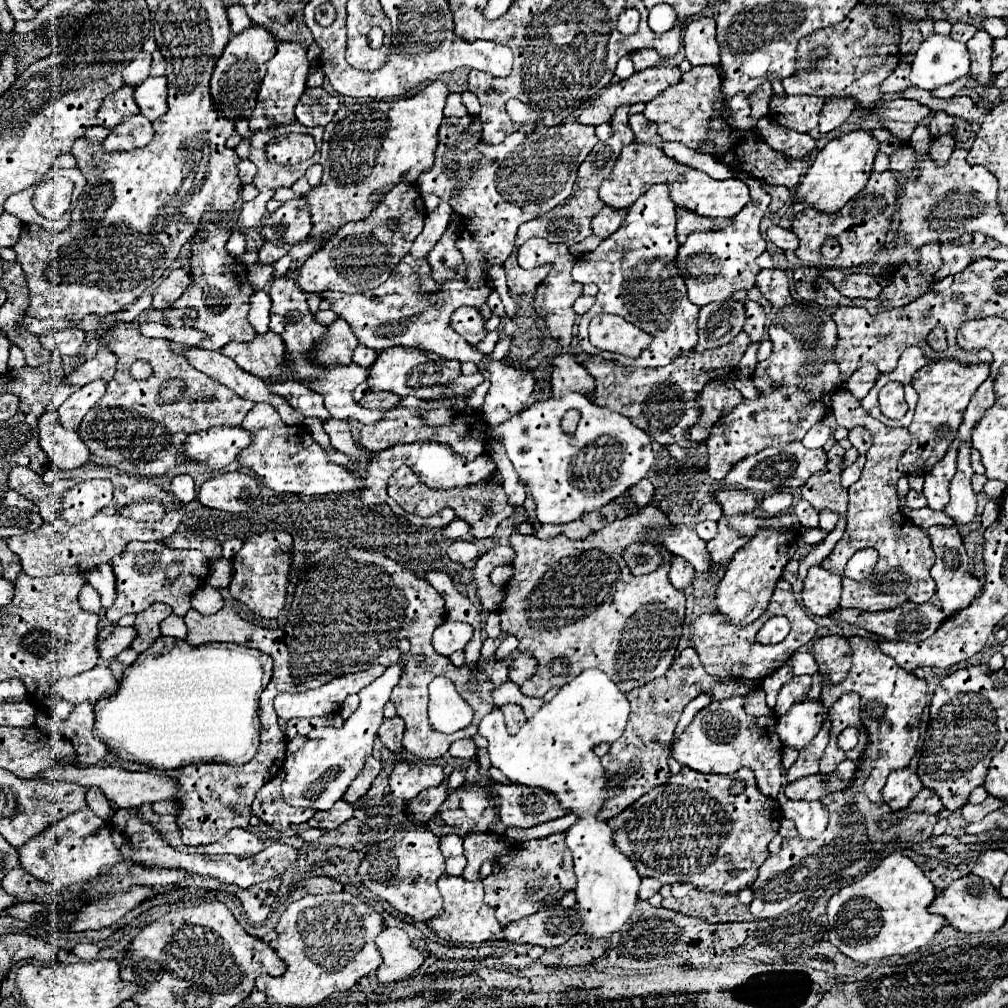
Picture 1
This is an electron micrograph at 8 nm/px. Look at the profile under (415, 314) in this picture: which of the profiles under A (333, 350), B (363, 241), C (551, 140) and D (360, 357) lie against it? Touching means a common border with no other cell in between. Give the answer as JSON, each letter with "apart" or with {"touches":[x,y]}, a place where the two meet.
{"A":{"touches":[350,327]},"B":{"touches":[370,289]},"C":{"touches":[473,286]},"D":{"touches":[369,347]}}

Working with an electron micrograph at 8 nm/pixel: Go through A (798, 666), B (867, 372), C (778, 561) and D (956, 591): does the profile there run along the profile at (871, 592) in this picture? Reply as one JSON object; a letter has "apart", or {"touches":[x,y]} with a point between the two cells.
{"A":"apart","B":{"touches":[851,393]},"C":"apart","D":{"touches":[934,561]}}

